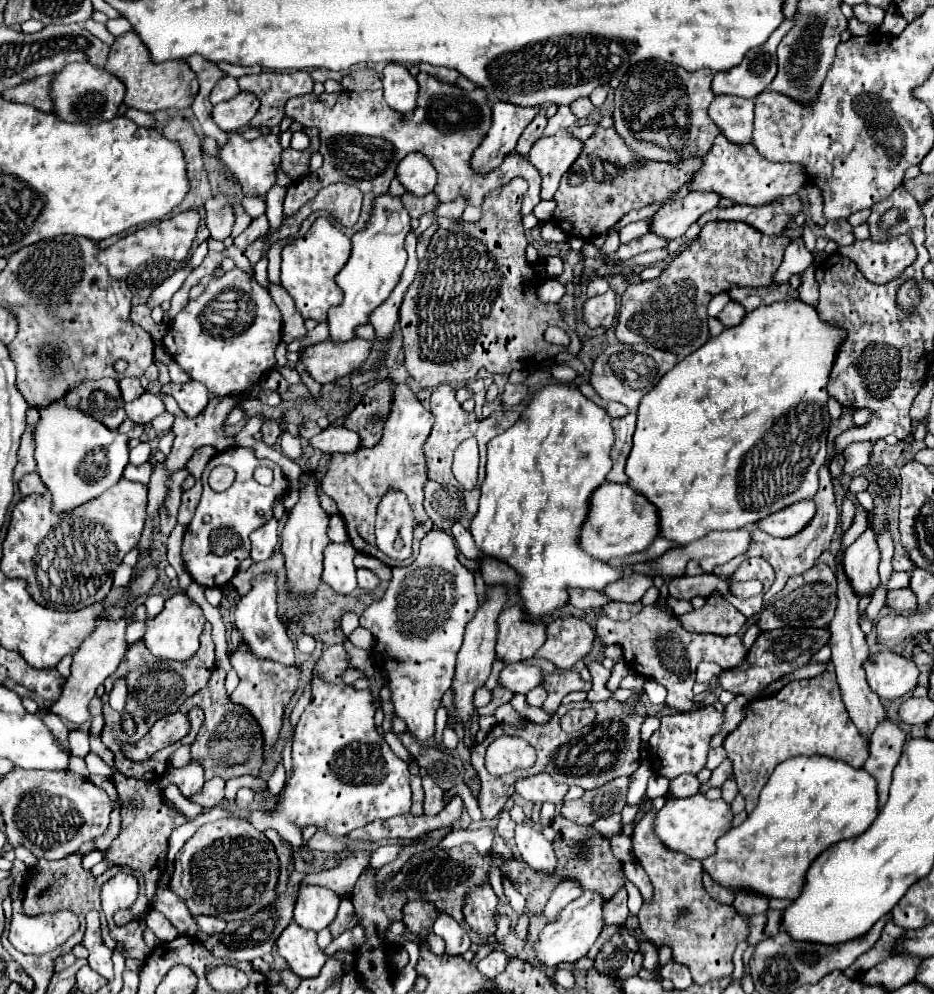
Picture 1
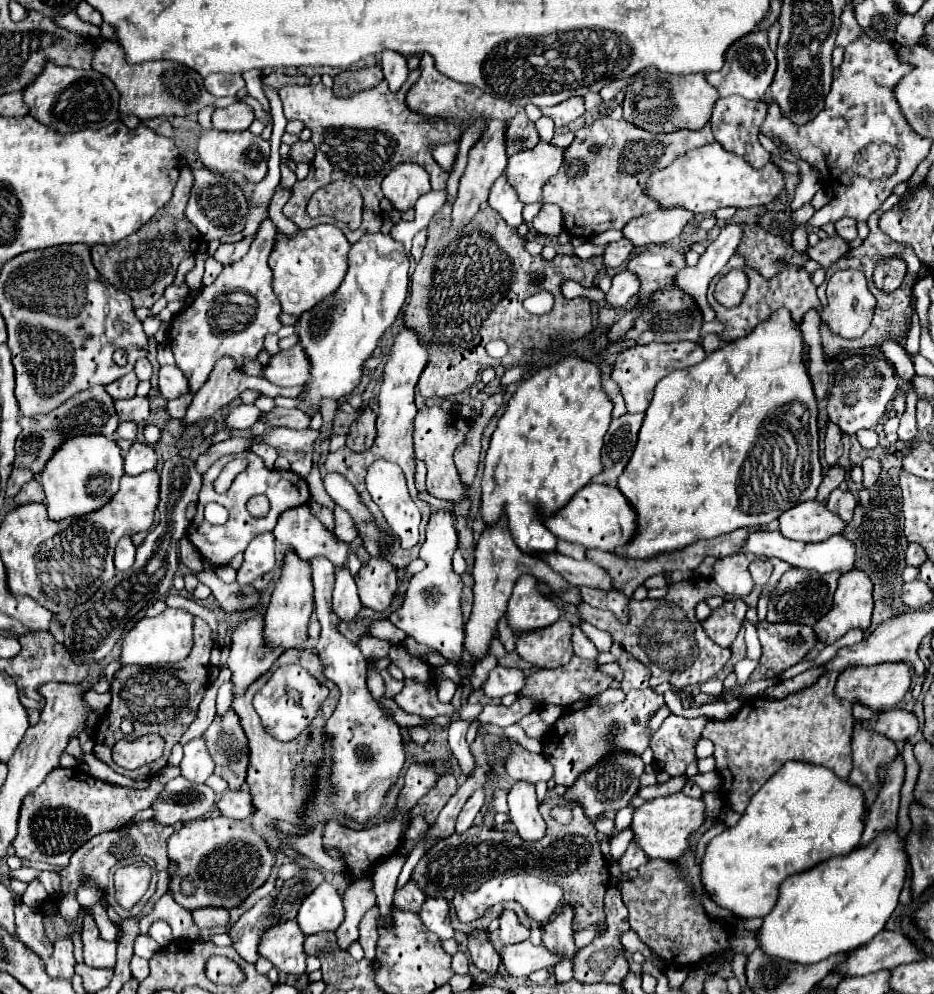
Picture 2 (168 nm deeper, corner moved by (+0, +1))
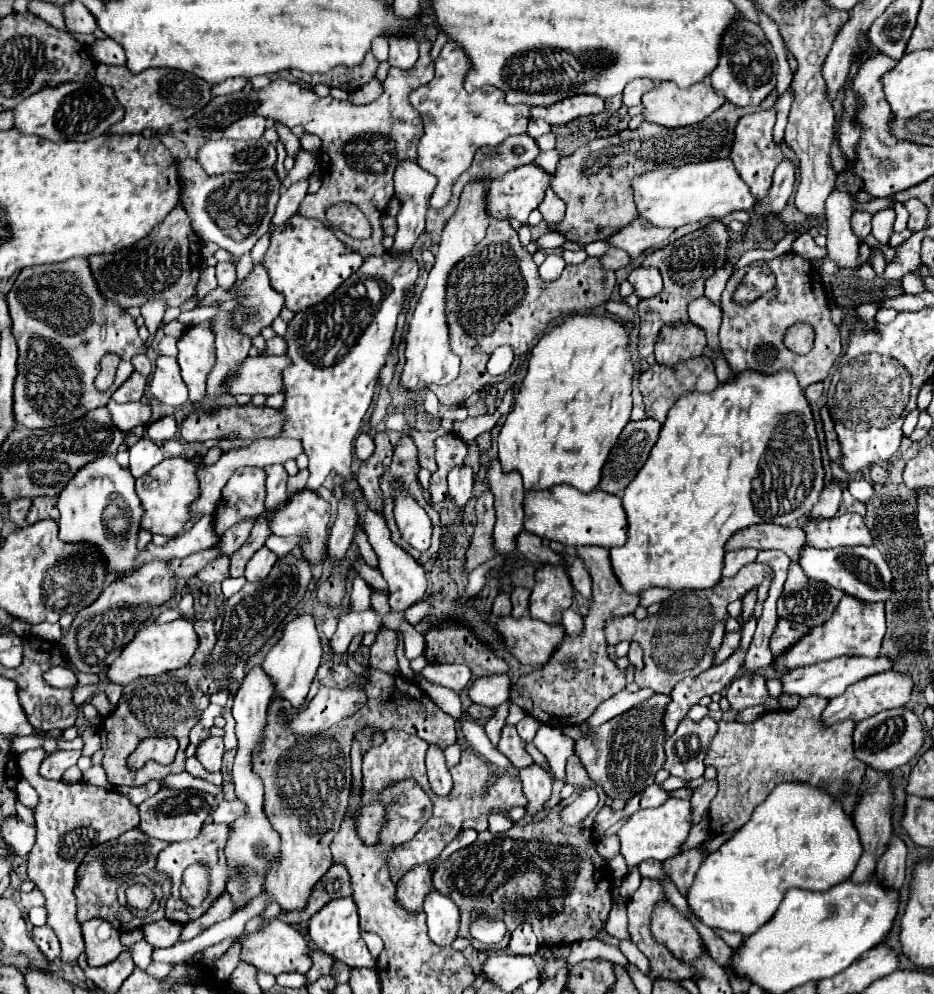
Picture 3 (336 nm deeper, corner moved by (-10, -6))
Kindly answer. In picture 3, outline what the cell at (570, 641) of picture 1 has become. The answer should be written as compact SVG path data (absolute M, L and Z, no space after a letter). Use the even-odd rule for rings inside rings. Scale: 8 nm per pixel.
M527 615L521 619L503 617L493 621L497 623L511 655L523 665L545 665L567 637L561 625L547 625Z

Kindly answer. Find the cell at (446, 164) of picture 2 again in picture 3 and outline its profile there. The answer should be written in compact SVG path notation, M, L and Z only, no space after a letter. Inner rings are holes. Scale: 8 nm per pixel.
M447 41L435 61L435 77L415 89L409 95L409 103L419 111L425 127L425 135L419 141L419 159L417 163L437 177L437 189L429 201L429 207L439 211L451 201L451 187L455 179L469 169L473 155L479 147L499 145L505 137L525 133L527 117L531 119L527 105L509 105L505 103L505 93L493 87L483 87L475 93L467 93L463 89L463 77L469 69L469 61L465 61L465 53Z

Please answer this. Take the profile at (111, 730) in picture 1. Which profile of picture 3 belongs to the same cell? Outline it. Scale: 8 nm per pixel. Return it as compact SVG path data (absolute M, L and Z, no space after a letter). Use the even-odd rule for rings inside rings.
M197 619L195 621L195 631L199 635L199 649L201 655L195 655L193 661L177 671L169 671L165 675L157 677L139 677L133 683L123 687L123 695L115 707L115 711L103 719L101 723L101 743L103 743L103 767L107 773L107 779L111 785L129 785L129 787L141 787L151 779L163 779L171 773L183 773L185 771L185 747L189 745L189 733L191 729L199 723L203 711L209 705L209 697L217 691L217 683L213 681L213 675L207 667L213 647L215 647L215 633L213 633L213 621ZM161 735L171 735L179 741L179 751L177 759L173 765L157 765L157 763L147 763L141 771L129 771L127 769L127 757L135 747L139 745L141 739L145 737L161 737Z

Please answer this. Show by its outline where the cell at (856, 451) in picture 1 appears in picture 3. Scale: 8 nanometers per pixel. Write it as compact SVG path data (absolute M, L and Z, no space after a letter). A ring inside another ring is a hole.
M829 483L823 493L821 493L821 501L813 507L813 517L817 519L827 519L837 515L839 511L839 503L841 503L841 487L837 483Z

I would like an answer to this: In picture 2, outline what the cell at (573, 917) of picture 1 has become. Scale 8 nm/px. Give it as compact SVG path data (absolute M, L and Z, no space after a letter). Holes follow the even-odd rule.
M529 940L521 944L505 946L503 950L499 950L499 958L503 962L505 972L513 978L529 976L535 970L549 968L559 962L559 958L551 954L545 946L533 946Z

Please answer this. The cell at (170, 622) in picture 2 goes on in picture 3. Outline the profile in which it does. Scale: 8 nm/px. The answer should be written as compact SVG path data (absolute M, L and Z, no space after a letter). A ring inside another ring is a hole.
M179 617L179 619L165 623L165 625L151 623L151 625L145 625L143 629L137 631L137 637L121 651L121 657L117 657L117 661L113 661L107 675L111 681L115 681L119 685L127 685L129 681L133 681L137 677L159 675L165 671L181 669L191 661L197 647L199 647L199 637L193 629L193 621Z

